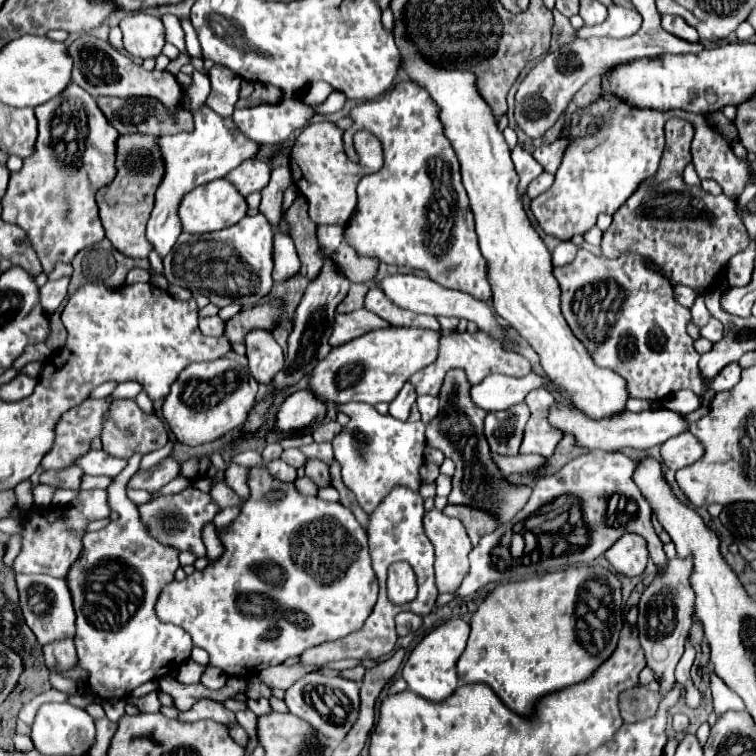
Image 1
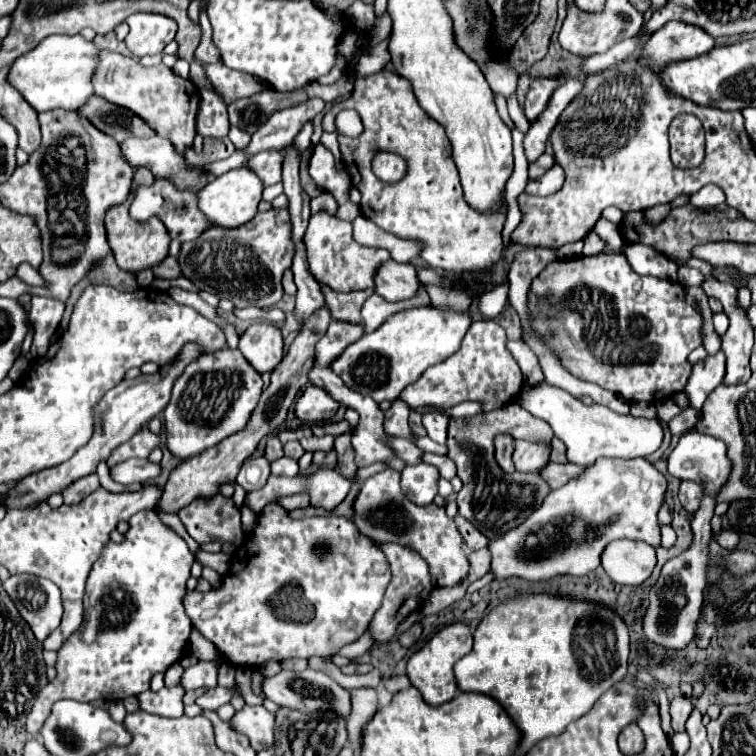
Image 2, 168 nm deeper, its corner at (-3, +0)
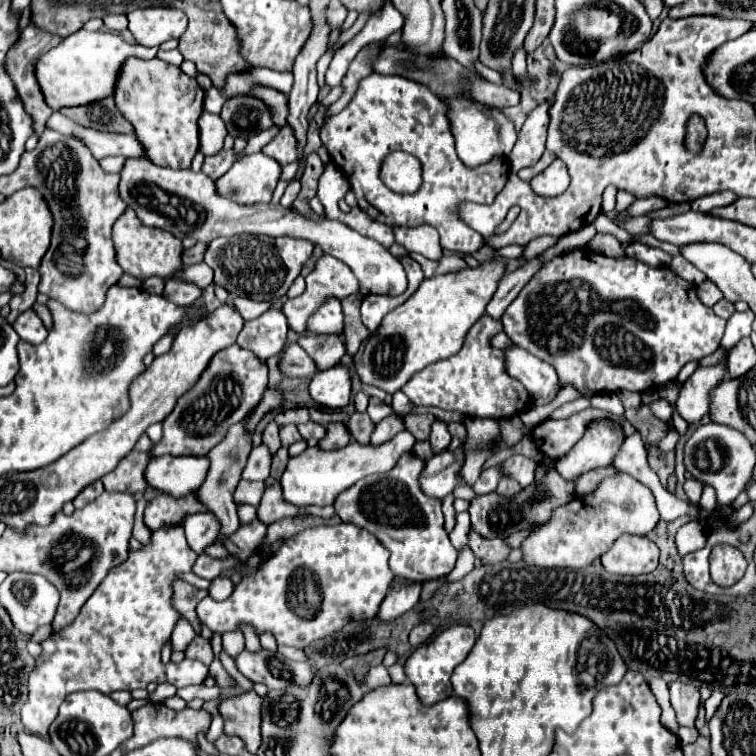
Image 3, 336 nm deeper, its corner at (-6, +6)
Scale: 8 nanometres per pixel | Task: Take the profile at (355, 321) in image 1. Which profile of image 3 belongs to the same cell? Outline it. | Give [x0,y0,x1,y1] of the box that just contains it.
[298,335,346,371]

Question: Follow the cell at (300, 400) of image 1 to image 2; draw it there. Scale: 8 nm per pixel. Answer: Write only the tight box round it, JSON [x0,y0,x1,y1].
[295,385,339,423]

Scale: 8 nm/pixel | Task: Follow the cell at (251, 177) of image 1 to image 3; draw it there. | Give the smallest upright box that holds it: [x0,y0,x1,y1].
[262,125,298,167]

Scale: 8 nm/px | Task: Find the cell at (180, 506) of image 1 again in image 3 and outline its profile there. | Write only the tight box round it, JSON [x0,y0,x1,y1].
[226,521,266,563]

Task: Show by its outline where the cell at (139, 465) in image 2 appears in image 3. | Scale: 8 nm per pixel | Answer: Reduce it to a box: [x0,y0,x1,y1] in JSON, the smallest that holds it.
[146,455,210,499]

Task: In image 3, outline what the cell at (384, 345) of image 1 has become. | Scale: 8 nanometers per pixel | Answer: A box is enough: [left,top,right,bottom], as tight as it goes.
[356,259,504,393]

